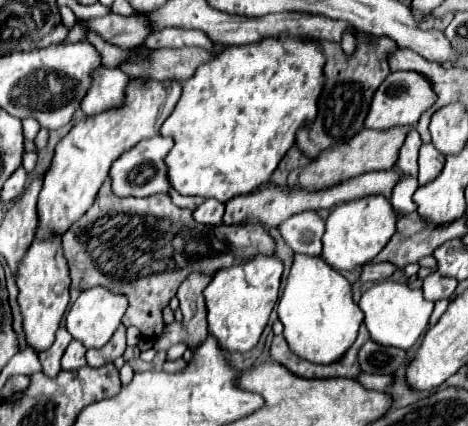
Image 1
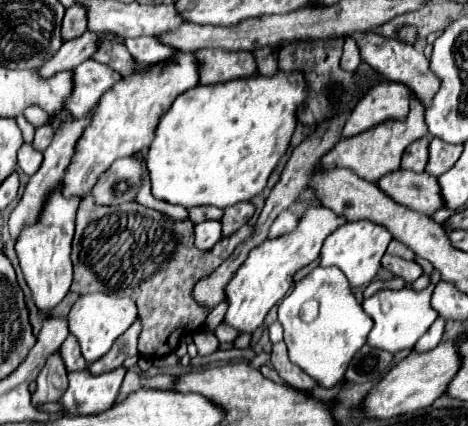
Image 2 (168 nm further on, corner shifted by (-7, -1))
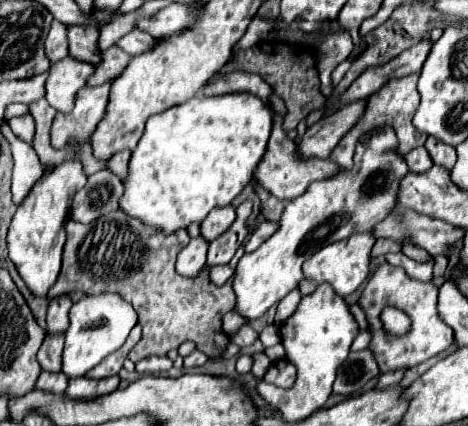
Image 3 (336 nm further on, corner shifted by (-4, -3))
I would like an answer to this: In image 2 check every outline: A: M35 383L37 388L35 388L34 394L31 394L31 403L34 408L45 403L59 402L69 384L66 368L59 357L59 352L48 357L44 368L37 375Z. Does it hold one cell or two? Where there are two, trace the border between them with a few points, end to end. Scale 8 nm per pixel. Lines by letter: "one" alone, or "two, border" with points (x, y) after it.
A: one

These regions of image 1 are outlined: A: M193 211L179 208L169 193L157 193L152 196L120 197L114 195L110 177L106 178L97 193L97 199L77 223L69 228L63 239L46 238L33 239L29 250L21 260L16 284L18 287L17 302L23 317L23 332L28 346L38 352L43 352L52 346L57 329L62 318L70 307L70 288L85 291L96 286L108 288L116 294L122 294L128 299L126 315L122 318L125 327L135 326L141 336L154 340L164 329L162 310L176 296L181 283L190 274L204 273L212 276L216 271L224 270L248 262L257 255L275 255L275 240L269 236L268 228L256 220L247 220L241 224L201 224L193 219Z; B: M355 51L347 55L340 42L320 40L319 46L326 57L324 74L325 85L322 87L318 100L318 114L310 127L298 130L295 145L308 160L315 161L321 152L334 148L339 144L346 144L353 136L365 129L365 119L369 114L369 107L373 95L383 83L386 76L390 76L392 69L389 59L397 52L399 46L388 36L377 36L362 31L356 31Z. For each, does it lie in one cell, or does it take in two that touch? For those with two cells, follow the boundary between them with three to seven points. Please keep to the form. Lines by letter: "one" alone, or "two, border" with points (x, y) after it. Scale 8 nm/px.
A: two, border (62, 239), (61, 246), (66, 260), (69, 285), (71, 287)
B: one

